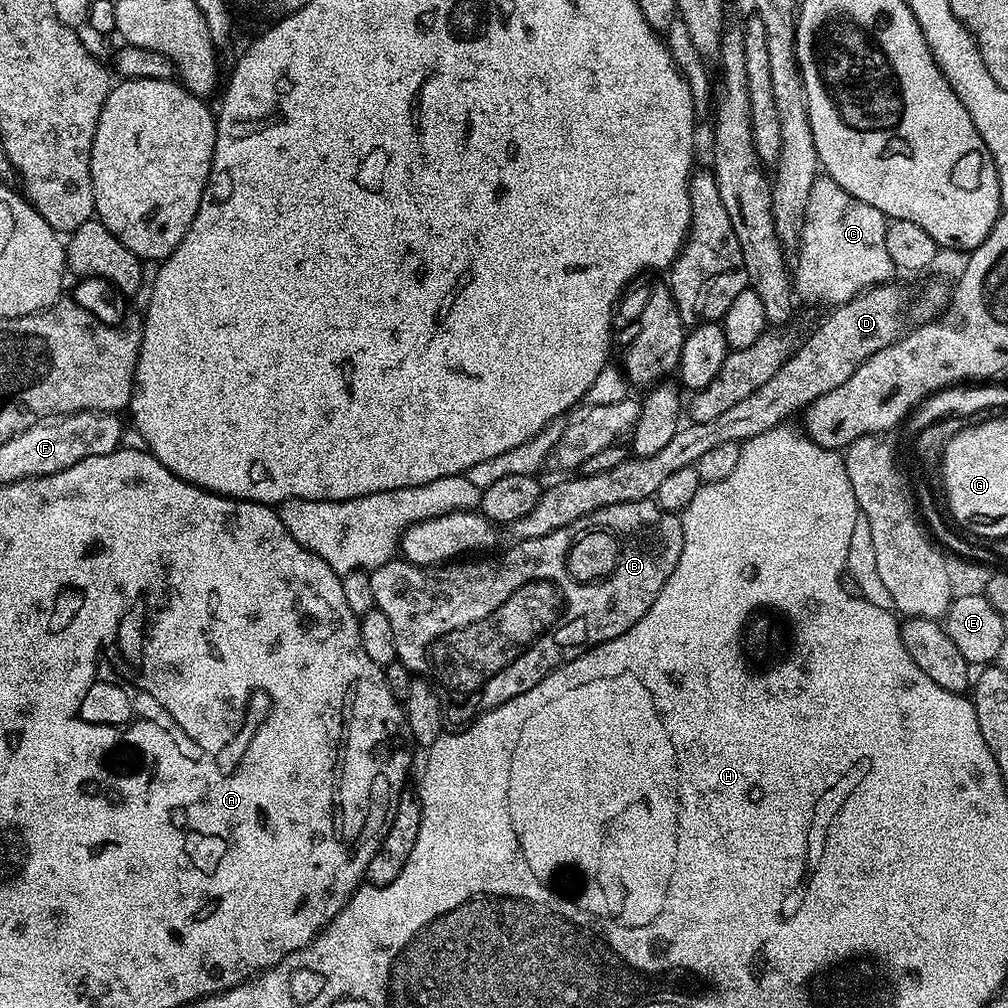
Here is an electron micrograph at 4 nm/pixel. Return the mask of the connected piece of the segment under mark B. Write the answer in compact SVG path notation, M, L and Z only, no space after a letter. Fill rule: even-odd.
M655 499L639 500L638 502L622 502L614 506L606 506L562 530L554 530L554 534L546 534L542 538L530 538L529 540L515 541L505 550L501 556L496 556L493 560L476 560L480 558L468 558L463 562L445 562L435 566L425 566L422 564L409 564L403 558L393 558L387 560L382 566L371 569L368 572L370 578L370 590L372 591L372 603L375 611L384 612L386 619L390 621L391 628L394 629L394 646L396 647L397 661L404 664L412 674L420 678L427 678L434 685L436 693L440 695L444 719L452 726L467 726L476 717L487 712L490 708L497 708L510 698L518 698L518 694L526 694L526 690L534 690L542 678L546 678L556 668L561 668L568 660L578 658L587 652L589 648L595 648L598 644L604 644L607 640L618 638L658 598L662 586L666 586L666 578L674 574L674 566L678 566L678 558L682 554L684 545L684 521L675 512L667 512L656 503ZM572 552L572 564L580 568L580 572L572 573L568 569L568 555Z

